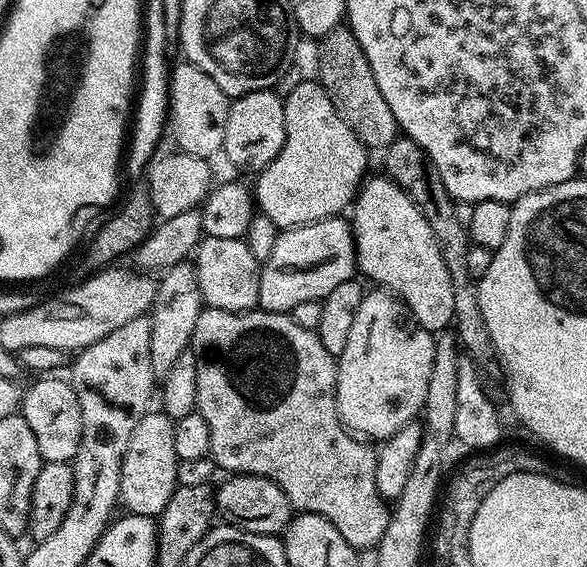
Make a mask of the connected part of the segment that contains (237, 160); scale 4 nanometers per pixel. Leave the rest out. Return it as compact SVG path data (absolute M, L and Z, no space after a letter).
M277 90L253 91L247 95L237 96L231 102L228 109L228 121L224 125L224 141L222 142L221 154L226 155L226 159L234 167L239 167L242 171L254 171L261 173L268 164L280 153L280 149L286 140L286 122L284 121L284 109L286 104L281 94L277 95Z

